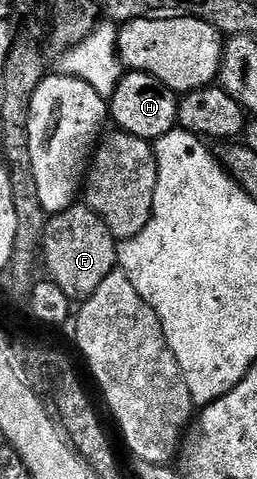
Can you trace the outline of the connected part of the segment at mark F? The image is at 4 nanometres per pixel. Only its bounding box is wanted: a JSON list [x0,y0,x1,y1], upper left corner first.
[42,203,118,303]

